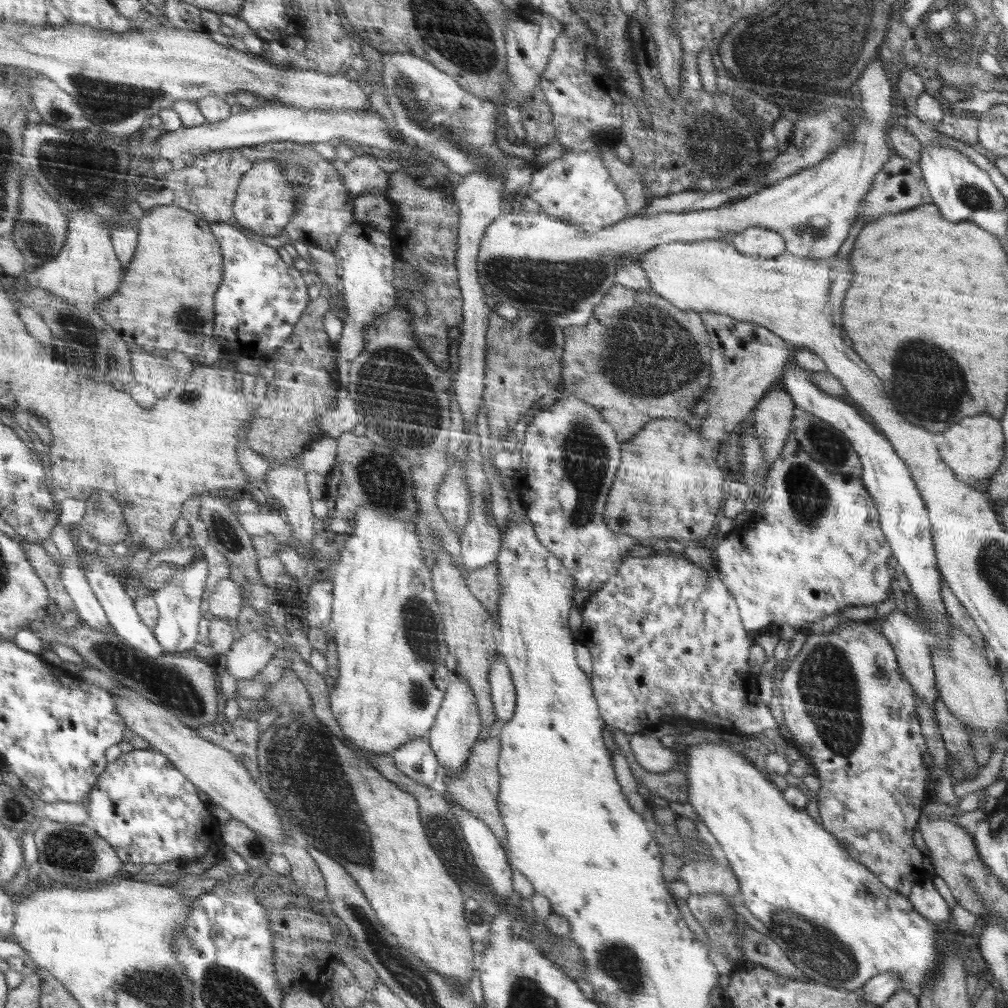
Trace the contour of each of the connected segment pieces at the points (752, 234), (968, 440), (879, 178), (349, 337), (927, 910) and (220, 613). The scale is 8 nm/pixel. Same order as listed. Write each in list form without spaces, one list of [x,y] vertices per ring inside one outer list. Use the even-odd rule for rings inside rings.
[[[762,226],[735,233],[730,242],[738,252],[760,258],[774,258],[786,252],[786,240],[781,233]]]
[[[982,414],[962,419],[942,432],[944,442],[940,444],[941,459],[956,473],[958,478],[966,484],[986,481],[996,471],[1000,470],[1006,452],[1006,436],[1001,419]]]
[[[893,154],[889,162],[884,165],[883,170],[878,172],[874,184],[869,188],[865,198],[861,200],[857,216],[871,218],[873,221],[884,215],[899,213],[902,210],[932,202],[934,202],[932,193],[924,183],[924,172],[917,161]]]
[[[358,222],[350,226],[350,232],[342,236],[342,248],[336,252],[337,260],[342,266],[339,287],[344,289],[342,320],[343,329],[338,341],[337,352],[349,363],[356,360],[364,350],[362,332],[370,329],[373,321],[387,314],[396,306],[397,298],[393,287],[395,256],[391,237],[375,229],[372,225]]]
[[[930,877],[912,888],[909,900],[922,916],[934,923],[950,919],[951,908],[938,893]]]
[[[229,577],[220,580],[215,590],[209,594],[210,607],[207,610],[216,617],[234,622],[244,608],[240,586]]]

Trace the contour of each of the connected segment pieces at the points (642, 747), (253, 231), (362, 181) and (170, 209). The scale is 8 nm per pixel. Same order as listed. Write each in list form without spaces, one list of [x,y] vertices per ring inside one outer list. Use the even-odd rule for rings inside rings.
[[[654,733],[631,734],[629,742],[632,754],[644,770],[650,772],[666,772],[666,770],[672,770],[672,768],[678,770],[678,752],[663,747],[660,738],[656,738]]]
[[[257,160],[240,178],[233,204],[233,215],[238,226],[254,237],[278,236],[299,212],[301,203],[302,200],[296,196],[294,184],[288,181],[284,171],[279,170],[275,160]]]
[[[368,155],[355,156],[344,162],[335,159],[335,168],[341,175],[345,191],[351,200],[366,193],[378,194],[386,188],[386,175],[376,164],[376,158]]]
[[[178,205],[160,206],[144,216],[139,221],[140,230],[140,248],[136,251],[134,262],[129,266],[128,272],[125,272],[121,286],[121,291],[114,298],[108,300],[106,304],[102,304],[102,308],[98,308],[99,314],[108,321],[112,327],[123,335],[126,343],[136,344],[138,347],[145,349],[148,353],[156,353],[156,351],[164,352],[180,352],[185,353],[192,360],[199,361],[204,353],[204,345],[208,345],[214,339],[217,327],[217,295],[218,291],[224,283],[222,281],[222,245],[219,238],[214,234],[213,225],[198,218],[191,210],[181,208]]]

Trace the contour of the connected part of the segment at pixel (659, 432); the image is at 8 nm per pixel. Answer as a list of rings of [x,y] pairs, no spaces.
[[[662,418],[653,419],[645,424],[642,432],[638,432],[638,436],[634,436],[634,440],[628,440],[622,444],[622,462],[620,462],[620,468],[616,473],[613,480],[611,489],[607,494],[607,501],[605,504],[605,511],[603,512],[603,519],[605,525],[610,528],[614,533],[622,534],[626,536],[633,536],[634,538],[643,542],[653,542],[658,537],[670,537],[681,541],[698,540],[698,538],[707,538],[708,534],[711,534],[712,526],[716,522],[716,512],[720,510],[722,506],[722,492],[724,492],[724,480],[722,480],[722,471],[718,468],[718,464],[714,462],[712,458],[712,447],[715,443],[705,441],[704,438],[700,438],[698,431],[694,431],[689,427],[686,420],[680,418]]]

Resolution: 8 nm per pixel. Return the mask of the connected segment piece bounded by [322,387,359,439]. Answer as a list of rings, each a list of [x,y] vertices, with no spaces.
[[[342,387],[337,392],[336,407],[332,407],[327,418],[322,420],[322,429],[326,430],[326,437],[337,439],[341,434],[353,431],[359,424],[358,411],[354,399],[349,395],[347,387]]]

